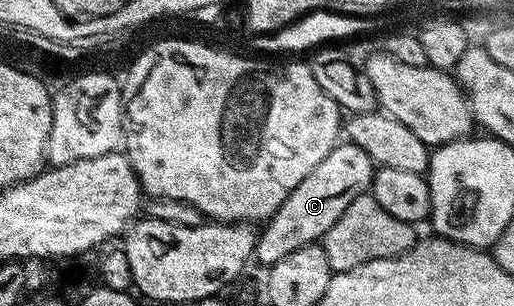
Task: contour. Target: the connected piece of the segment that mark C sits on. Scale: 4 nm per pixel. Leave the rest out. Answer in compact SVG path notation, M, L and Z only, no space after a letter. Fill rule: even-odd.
M338 143L329 152L327 159L283 199L279 211L264 222L257 238L256 264L268 267L279 263L279 259L291 255L291 251L299 251L299 247L320 242L335 227L335 222L343 211L347 211L347 203L359 195L370 192L373 184L375 166L373 160L363 151L363 147L352 143Z

